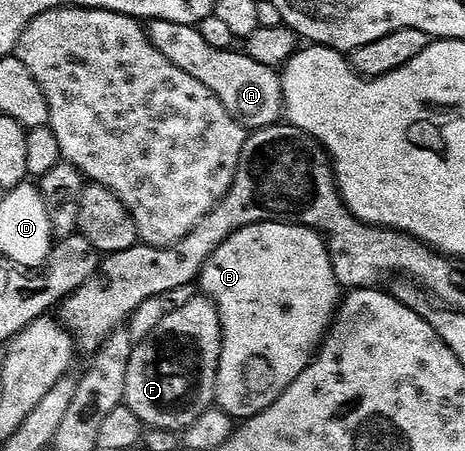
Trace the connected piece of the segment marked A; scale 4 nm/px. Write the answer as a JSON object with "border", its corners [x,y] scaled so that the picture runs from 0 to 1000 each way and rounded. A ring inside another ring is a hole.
{"border":[[[331,44],[314,60],[316,84],[363,133],[406,160],[424,186],[441,186],[475,231],[499,253],[505,268],[518,273],[533,290],[566,288],[589,279],[604,262],[604,164],[598,153],[553,142],[527,115],[505,120],[503,109],[469,111],[441,91],[426,62],[398,53],[363,53],[363,44]]]}

